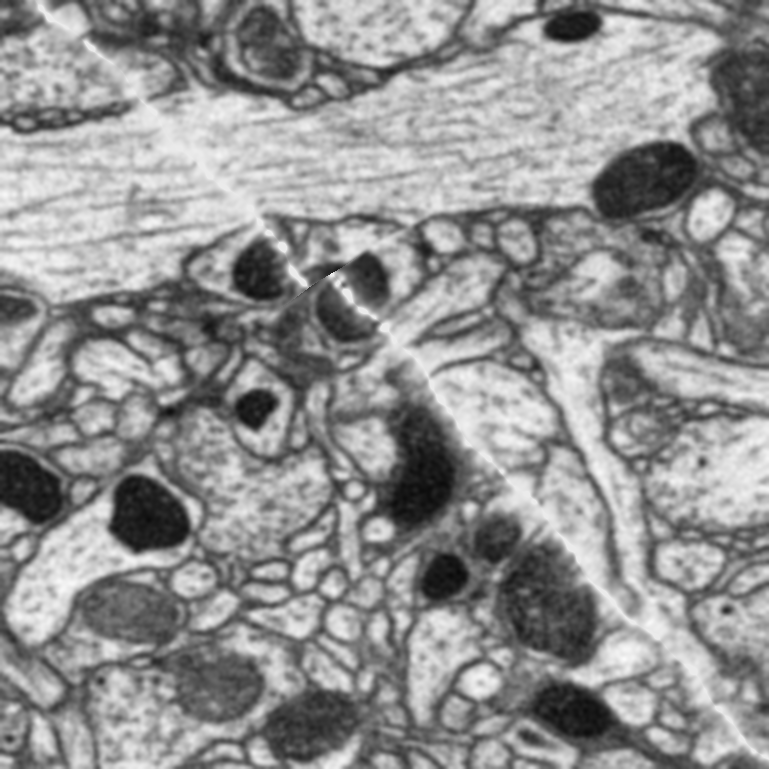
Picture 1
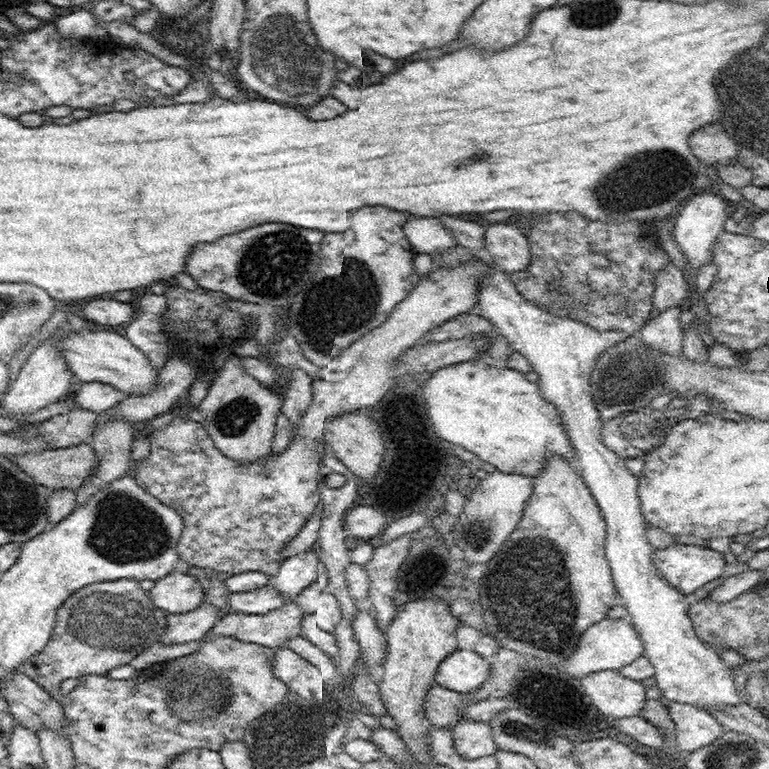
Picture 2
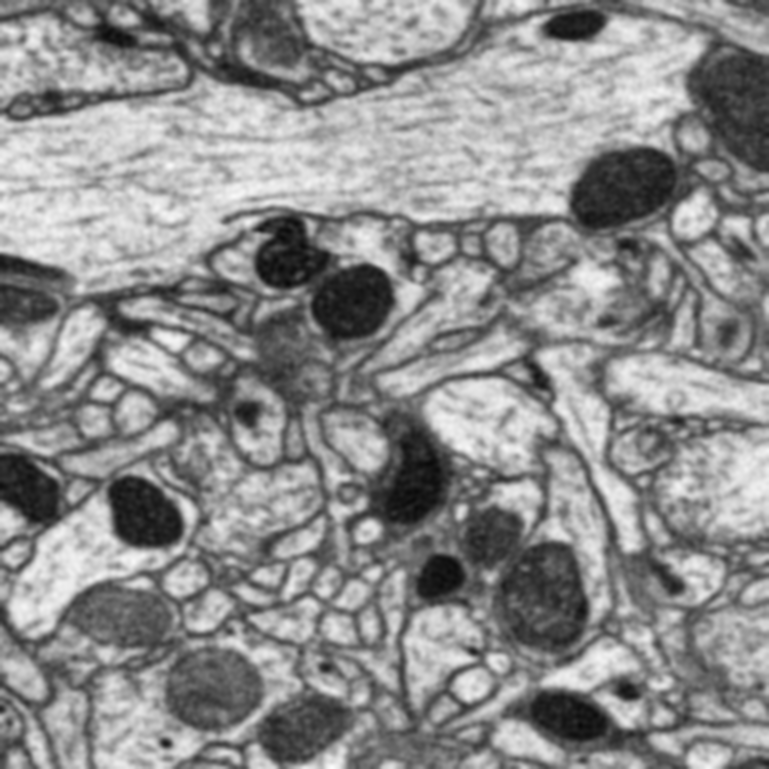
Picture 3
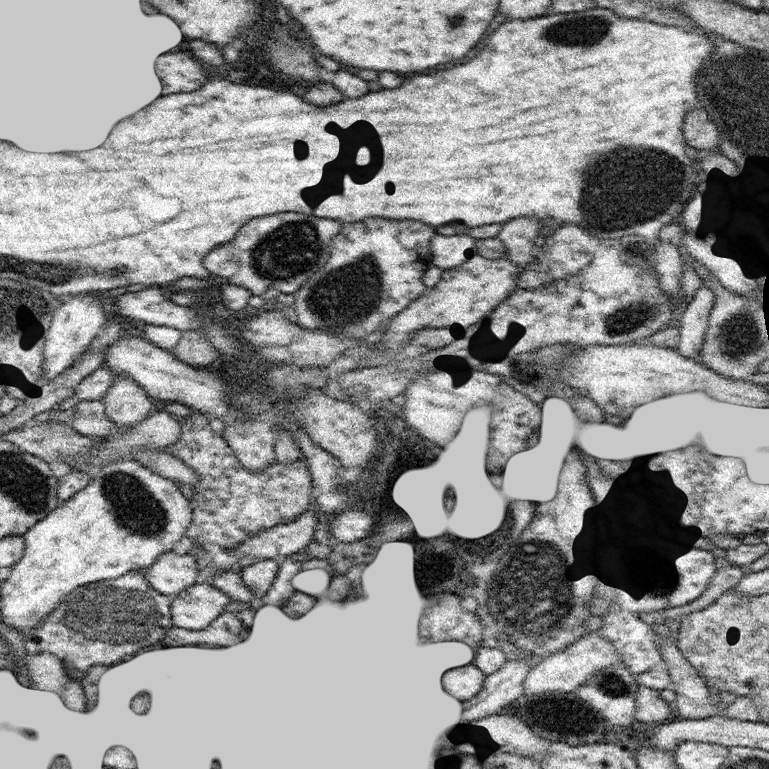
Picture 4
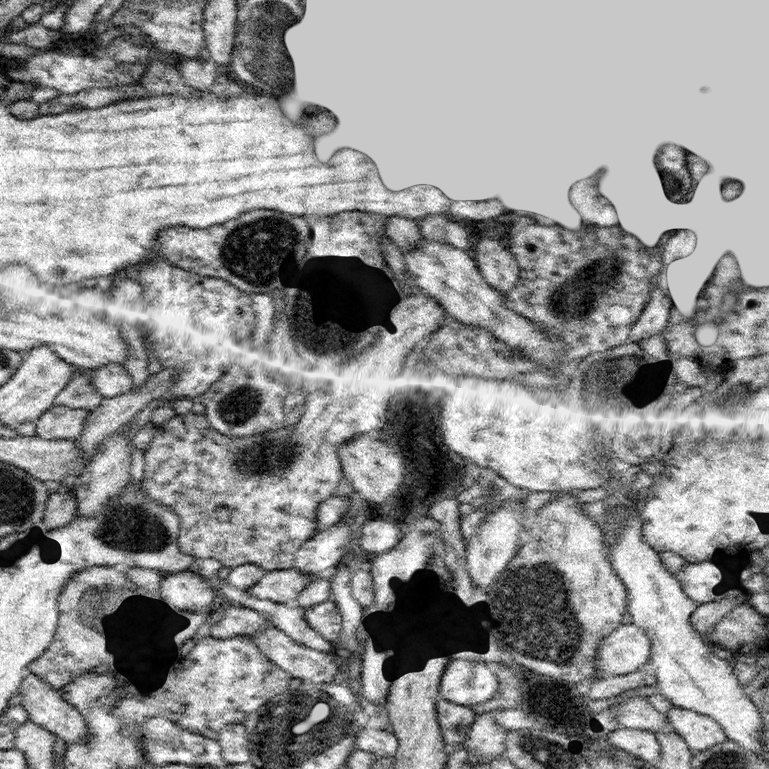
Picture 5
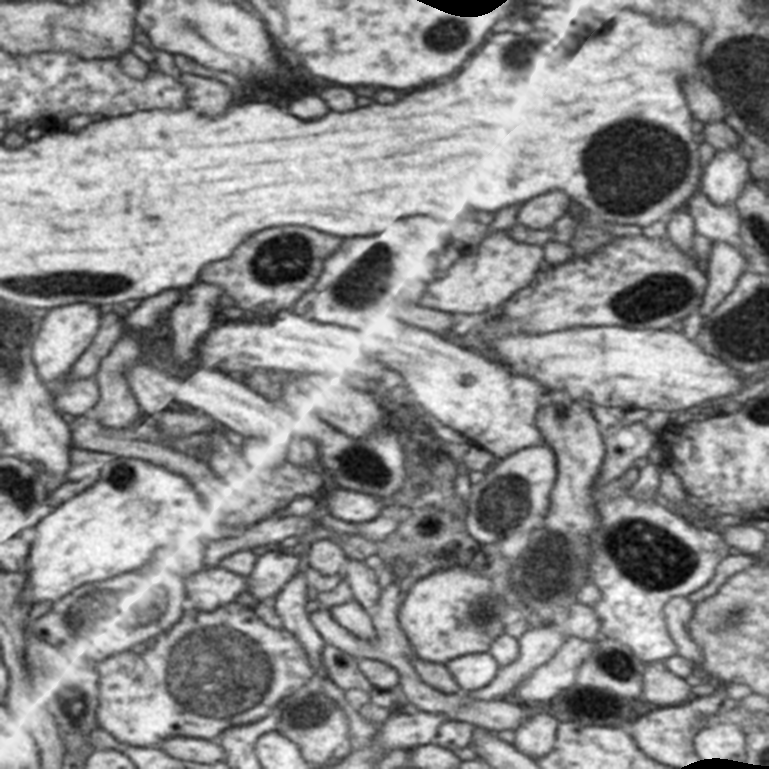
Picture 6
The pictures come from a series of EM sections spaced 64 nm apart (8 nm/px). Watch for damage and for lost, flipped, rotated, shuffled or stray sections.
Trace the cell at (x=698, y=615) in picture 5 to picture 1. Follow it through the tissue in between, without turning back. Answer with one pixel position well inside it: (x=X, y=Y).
(x=756, y=576)

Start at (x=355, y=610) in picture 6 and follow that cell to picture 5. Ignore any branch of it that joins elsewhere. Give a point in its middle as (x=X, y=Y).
(x=326, y=618)

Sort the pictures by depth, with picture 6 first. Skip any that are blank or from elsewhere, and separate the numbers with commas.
6, 4, 3, 1, 2, 5

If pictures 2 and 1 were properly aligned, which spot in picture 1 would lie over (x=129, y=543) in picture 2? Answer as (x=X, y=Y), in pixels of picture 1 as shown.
(x=147, y=533)

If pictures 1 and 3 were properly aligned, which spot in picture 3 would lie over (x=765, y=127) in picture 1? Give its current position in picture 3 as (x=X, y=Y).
(x=747, y=136)

